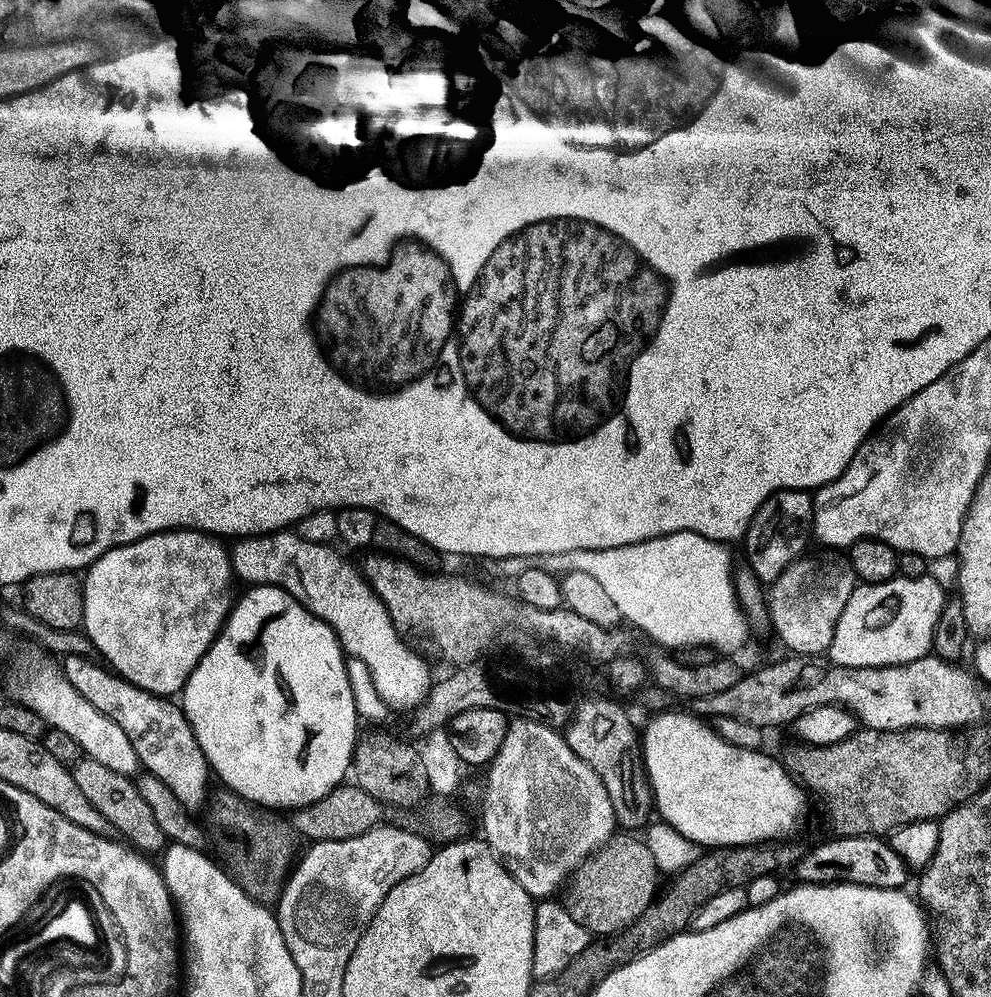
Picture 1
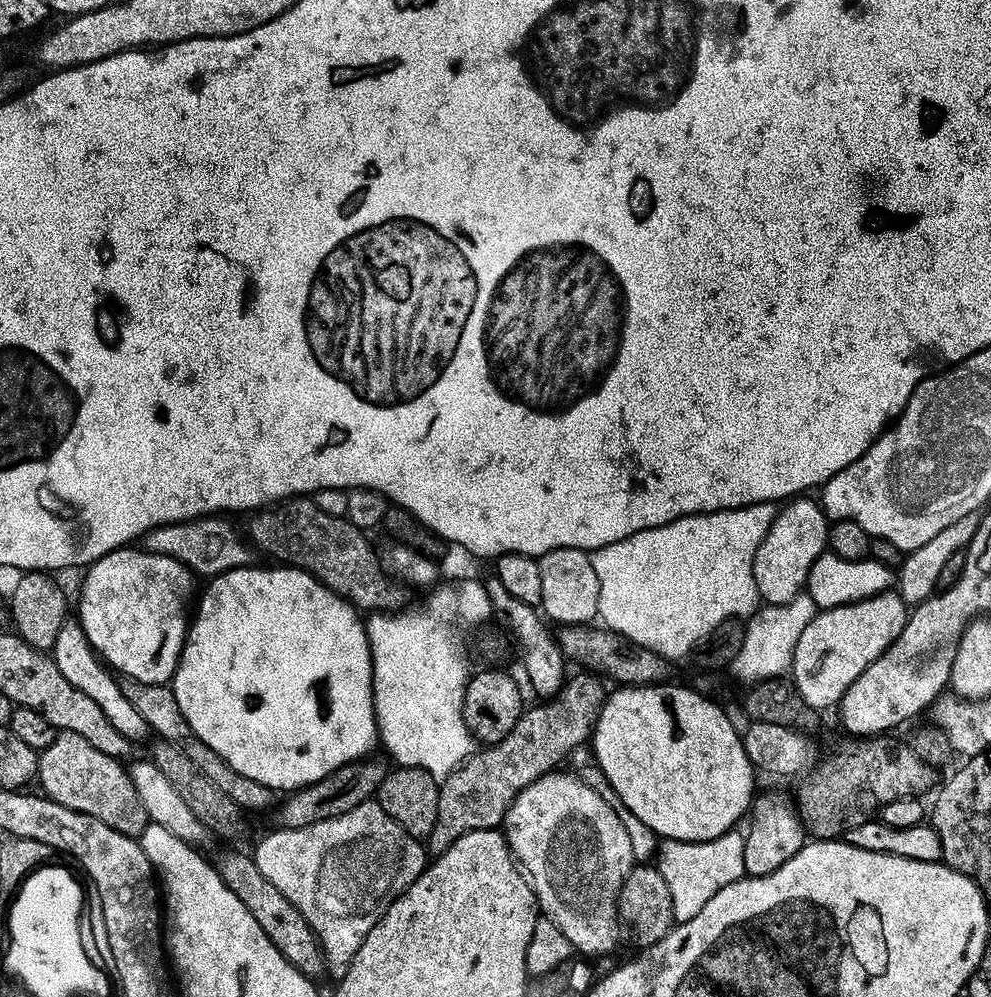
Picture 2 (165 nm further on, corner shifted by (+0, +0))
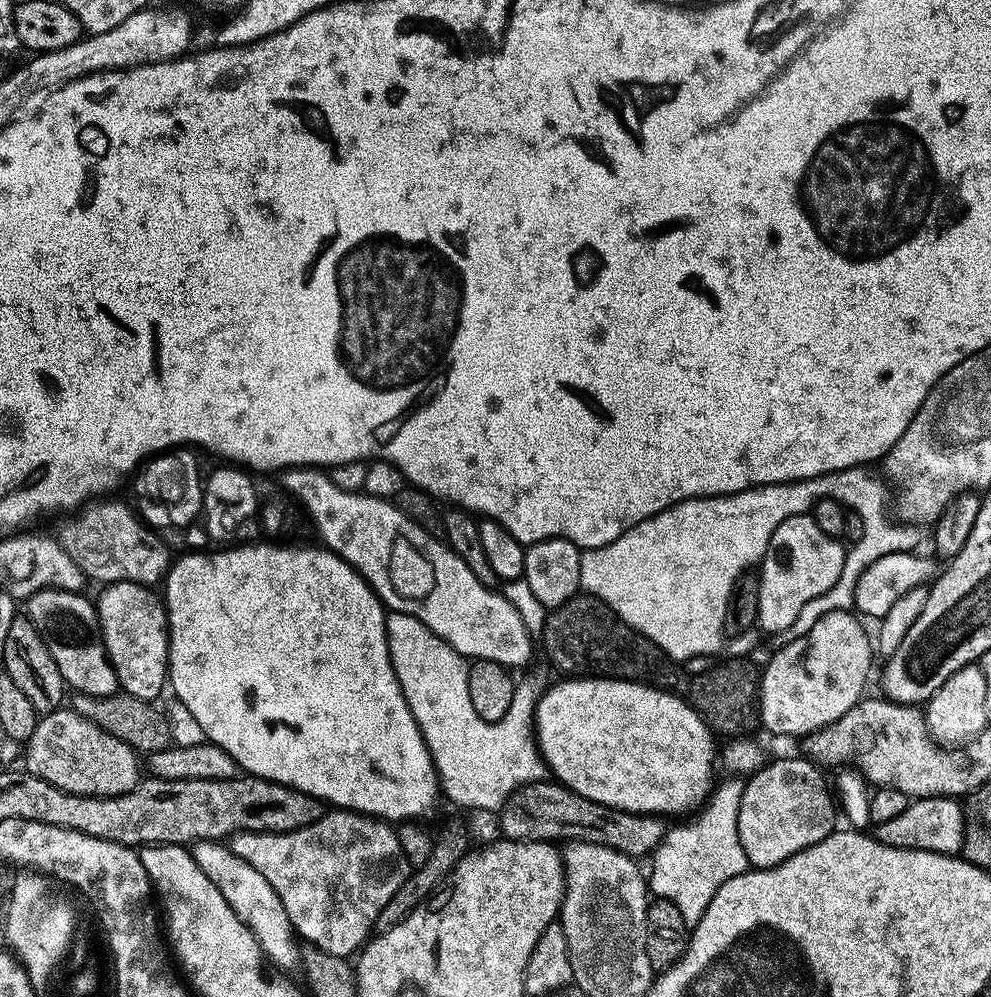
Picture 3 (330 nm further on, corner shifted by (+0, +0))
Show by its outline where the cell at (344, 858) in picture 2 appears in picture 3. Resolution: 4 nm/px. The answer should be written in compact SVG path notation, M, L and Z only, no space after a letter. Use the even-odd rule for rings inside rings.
M347 810L329 811L321 820L315 820L310 826L299 828L293 832L238 832L231 837L230 847L235 856L248 862L250 866L254 866L254 870L258 870L258 874L262 874L262 878L266 878L266 882L270 882L270 886L274 886L274 894L278 894L278 898L282 898L282 906L286 906L286 914L301 941L308 940L304 942L313 948L321 948L326 950L326 954L345 958L359 953L363 949L366 941L373 935L378 914L382 914L386 902L390 902L390 898L394 898L394 894L398 894L398 890L408 881L410 875L410 865L402 850L402 842L397 829L391 823L378 820L375 816L361 816L358 812Z

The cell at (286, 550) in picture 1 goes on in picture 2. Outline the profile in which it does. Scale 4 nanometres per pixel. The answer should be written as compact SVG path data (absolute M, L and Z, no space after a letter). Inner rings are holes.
M197 518L185 520L183 524L162 524L143 537L142 544L149 552L169 556L186 565L197 577L211 578L235 568L249 567L253 563L249 541L245 537L244 541L224 520L227 519Z

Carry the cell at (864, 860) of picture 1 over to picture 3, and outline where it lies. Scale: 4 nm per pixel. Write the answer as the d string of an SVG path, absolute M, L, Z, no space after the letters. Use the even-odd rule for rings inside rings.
M922 796L913 799L895 818L875 825L878 842L898 850L937 852L943 856L956 856L964 846L964 804L951 796Z

